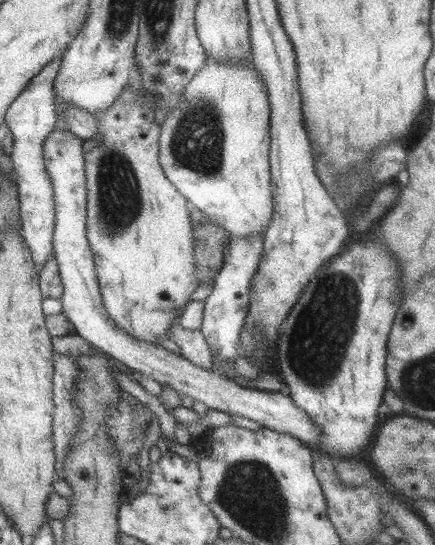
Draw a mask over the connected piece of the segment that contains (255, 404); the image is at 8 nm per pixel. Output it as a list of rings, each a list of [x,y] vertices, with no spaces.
[[[54,129],[44,141],[43,157],[52,188],[55,210],[55,224],[52,236],[52,250],[58,267],[58,277],[62,283],[60,296],[61,313],[74,326],[75,333],[93,348],[121,362],[124,366],[149,376],[152,380],[169,386],[179,396],[185,394],[193,401],[198,400],[209,409],[216,409],[228,415],[242,416],[258,424],[275,430],[290,433],[308,447],[317,446],[319,428],[294,406],[289,395],[251,389],[236,384],[233,379],[189,363],[181,355],[176,356],[160,345],[150,345],[130,337],[108,318],[103,307],[93,255],[86,239],[85,209],[87,194],[85,189],[83,140],[67,130]]]

